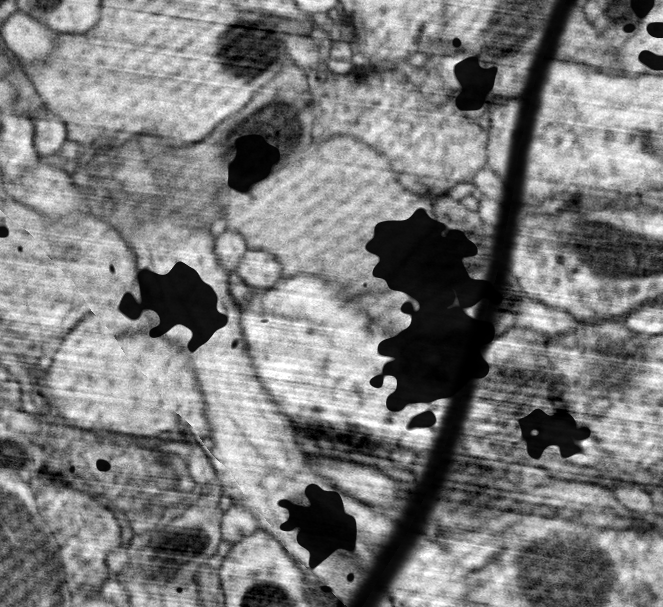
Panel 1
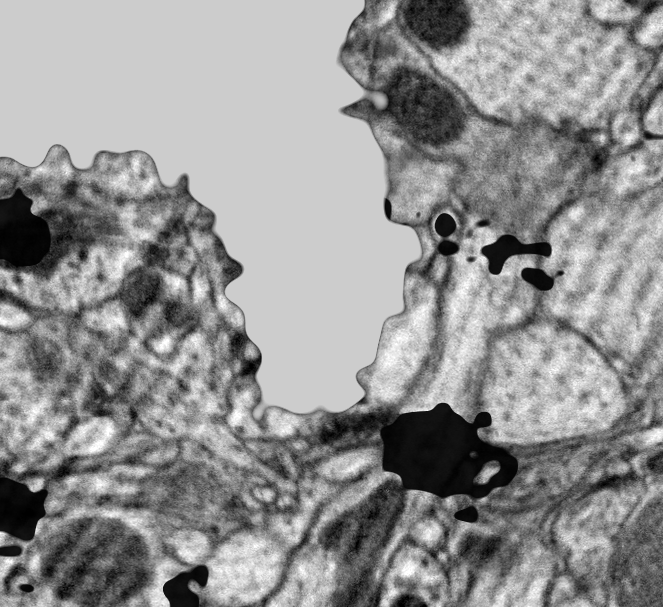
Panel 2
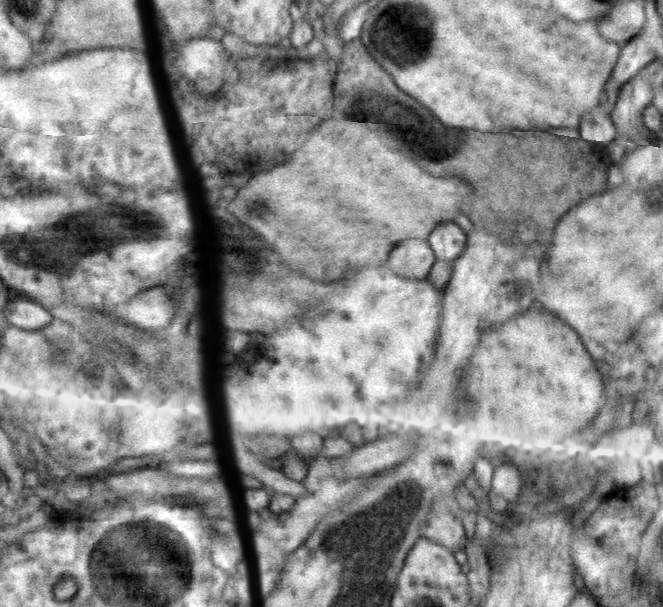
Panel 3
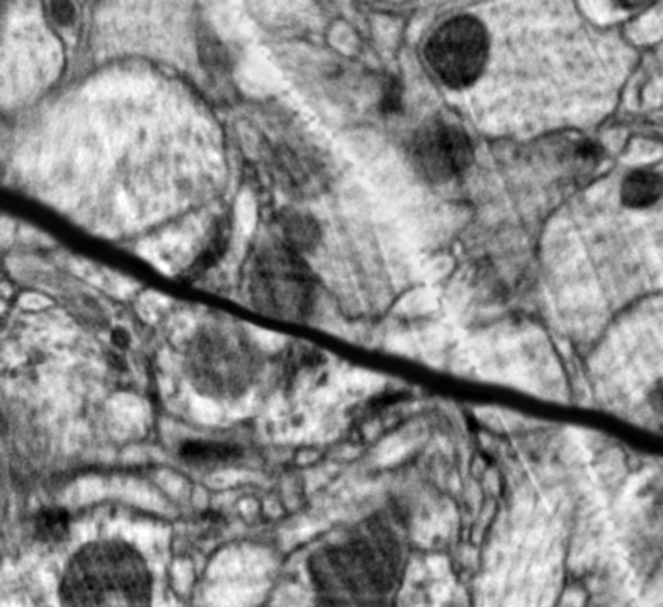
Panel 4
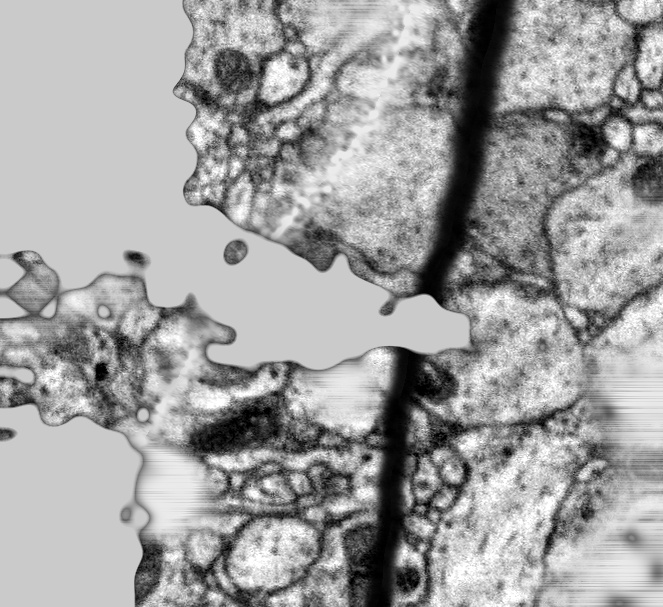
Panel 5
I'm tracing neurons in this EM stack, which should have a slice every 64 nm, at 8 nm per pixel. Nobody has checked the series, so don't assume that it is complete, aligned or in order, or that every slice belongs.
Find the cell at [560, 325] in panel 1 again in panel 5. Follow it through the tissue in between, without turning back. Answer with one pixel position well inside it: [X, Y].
[141, 319]

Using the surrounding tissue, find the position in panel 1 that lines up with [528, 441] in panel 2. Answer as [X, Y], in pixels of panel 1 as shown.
[142, 430]

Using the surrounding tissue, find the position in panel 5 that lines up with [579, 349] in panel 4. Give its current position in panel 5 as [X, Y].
[597, 324]

